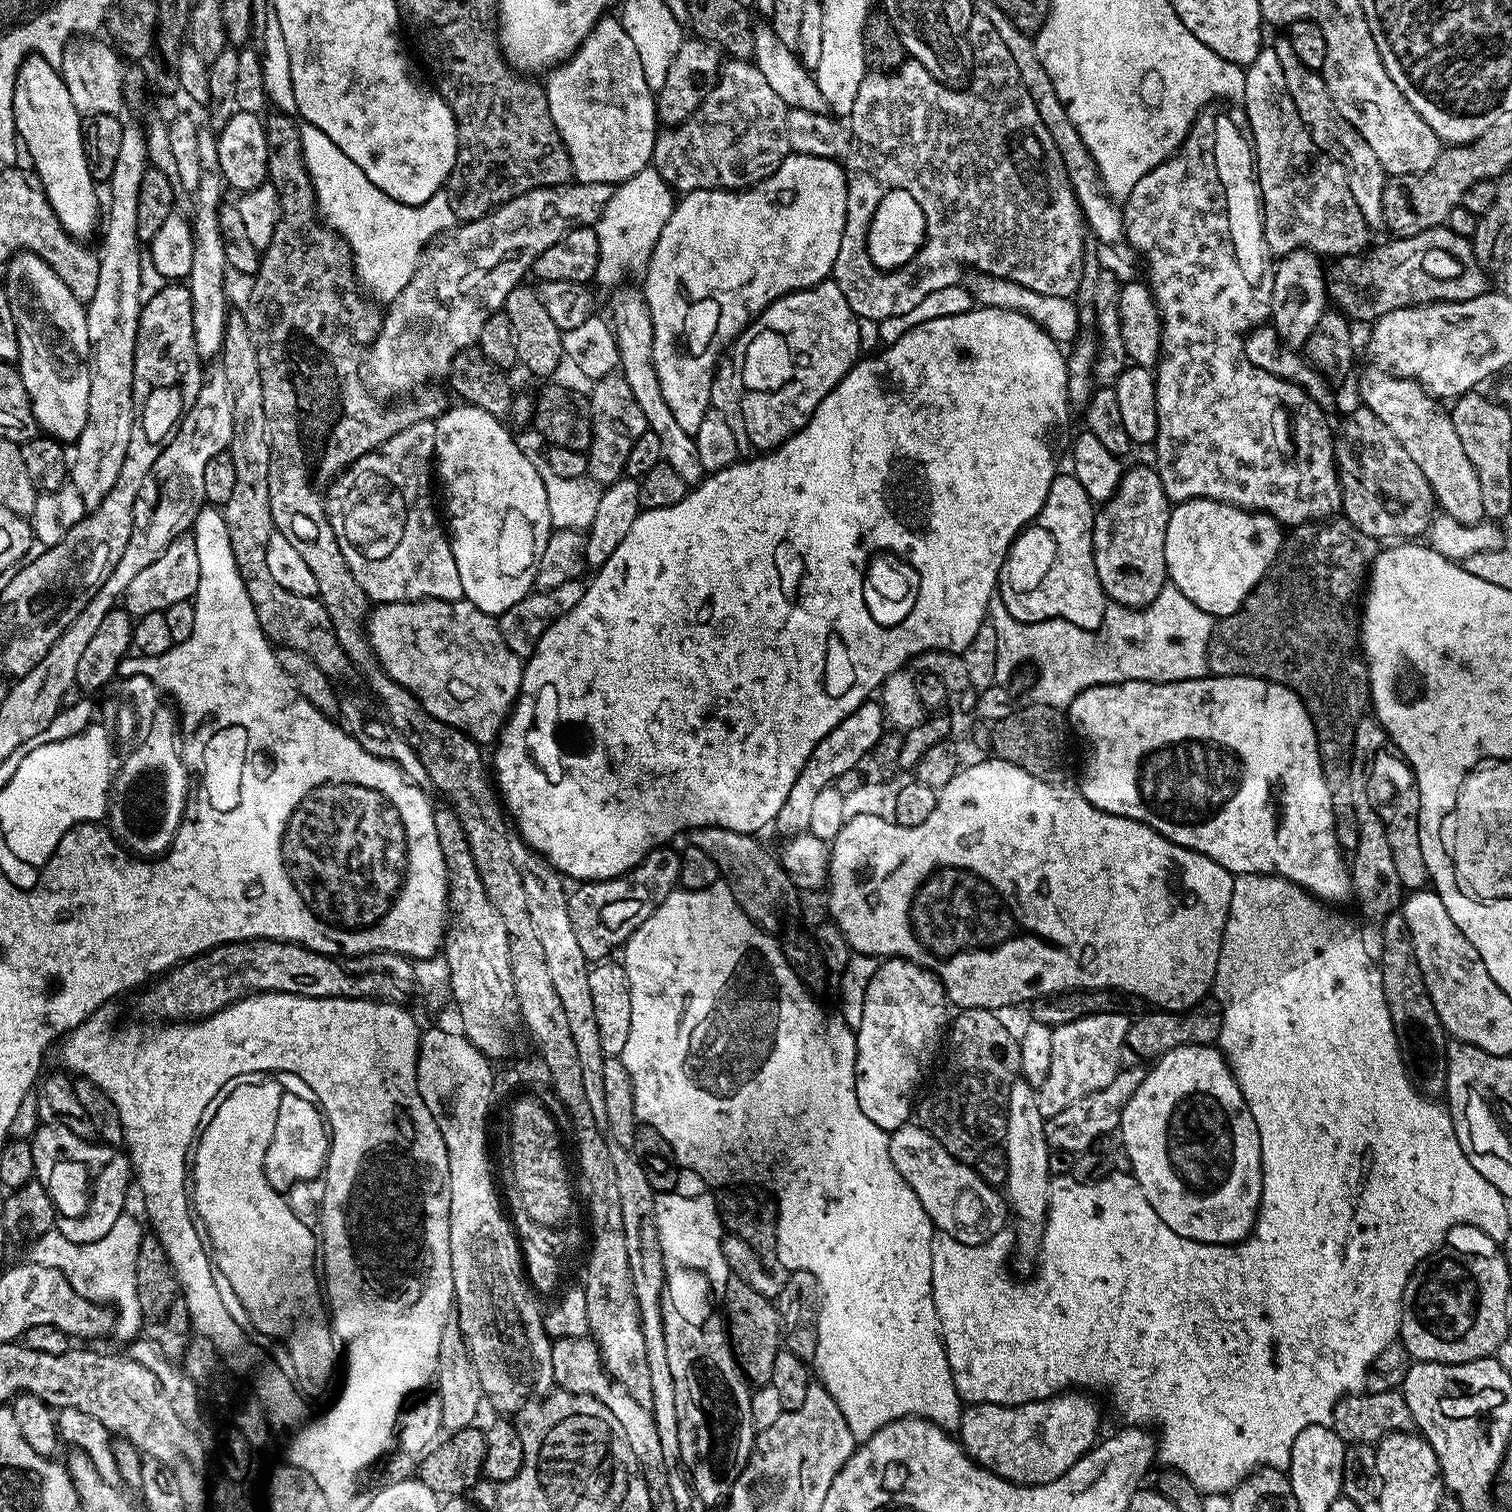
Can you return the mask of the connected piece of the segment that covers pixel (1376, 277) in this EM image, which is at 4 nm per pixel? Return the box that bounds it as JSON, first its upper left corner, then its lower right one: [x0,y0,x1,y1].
[1327,227,1489,322]

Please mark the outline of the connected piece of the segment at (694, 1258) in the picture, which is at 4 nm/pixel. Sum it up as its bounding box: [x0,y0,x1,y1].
[654,1191,731,1294]

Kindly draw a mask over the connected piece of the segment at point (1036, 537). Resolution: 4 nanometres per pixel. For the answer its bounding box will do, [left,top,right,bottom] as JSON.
[998,474,1110,632]

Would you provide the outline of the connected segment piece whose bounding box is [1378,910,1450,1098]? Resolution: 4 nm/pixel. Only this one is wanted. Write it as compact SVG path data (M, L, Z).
M1397 910L1391 912L1385 920L1379 925L1380 928L1380 956L1378 952L1378 963L1380 965L1380 973L1382 974L1382 990L1386 994L1386 1002L1388 1003L1388 1009L1390 1010L1390 1022L1394 1022L1394 1034L1398 1038L1398 1042L1400 1043L1400 1053L1402 1054L1402 1062L1404 1063L1404 1069L1406 1070L1406 1074L1410 1078L1410 1082L1414 1087L1416 1087L1416 1091L1420 1093L1421 1096L1425 1098L1440 1098L1445 1095L1448 1091L1448 1087L1446 1086L1446 1074L1448 1073L1448 1041L1450 1039L1447 1032L1444 1031L1444 1027L1442 1026L1442 1022L1438 1018L1438 1014L1434 1010L1434 1002L1430 998L1430 994L1428 993L1428 987L1426 986L1426 982L1422 978L1422 970L1418 966L1418 954L1414 954L1414 942L1410 938L1410 930L1406 926L1406 918L1404 917L1403 911Z

